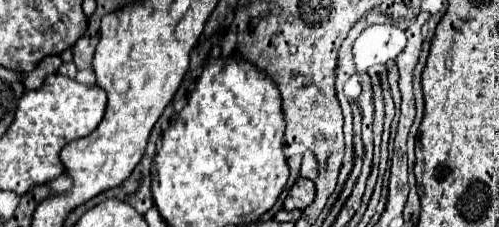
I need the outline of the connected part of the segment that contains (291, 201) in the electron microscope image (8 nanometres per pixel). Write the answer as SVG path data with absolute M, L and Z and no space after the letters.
M299 178L287 194L285 210L305 210L315 198L315 184L307 178Z

